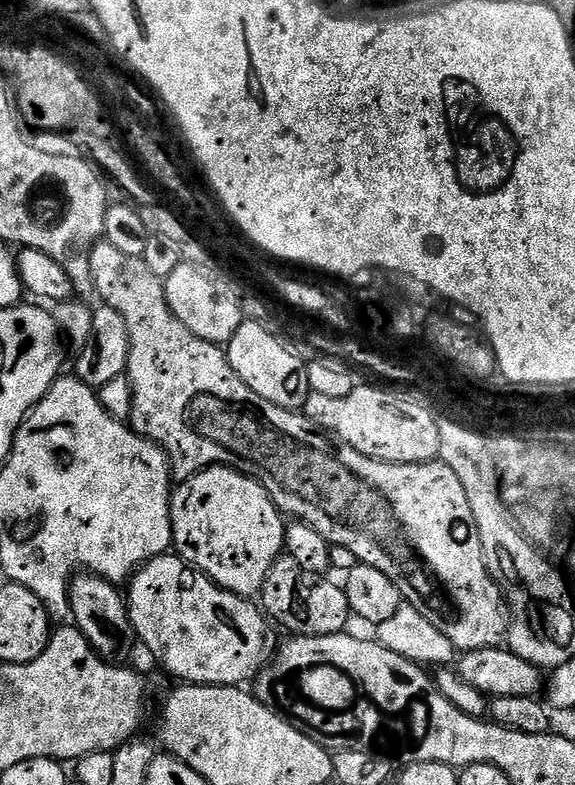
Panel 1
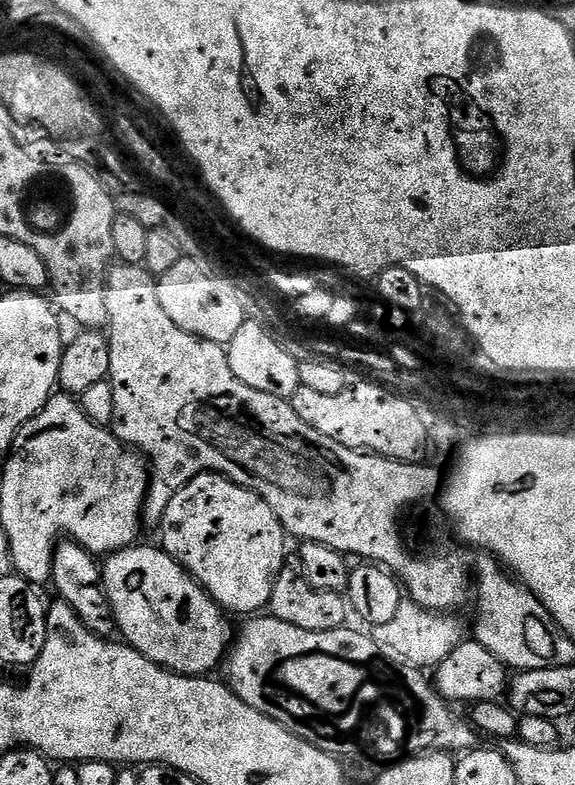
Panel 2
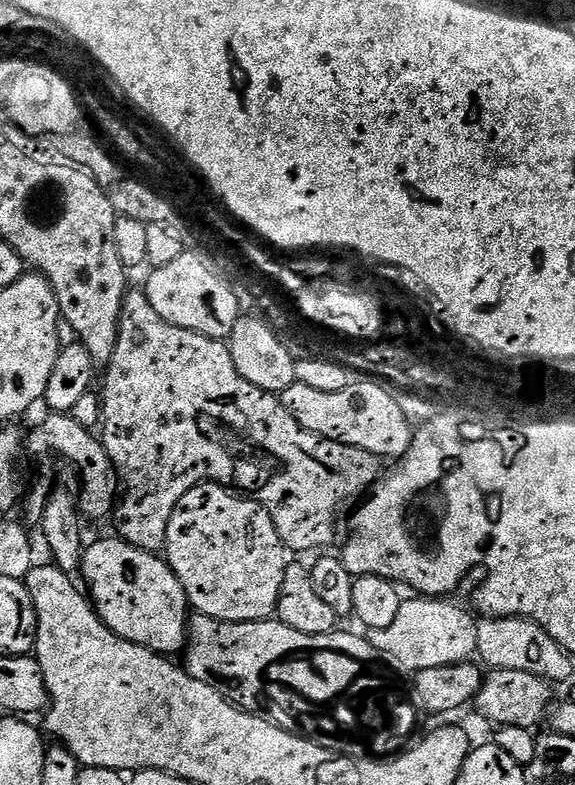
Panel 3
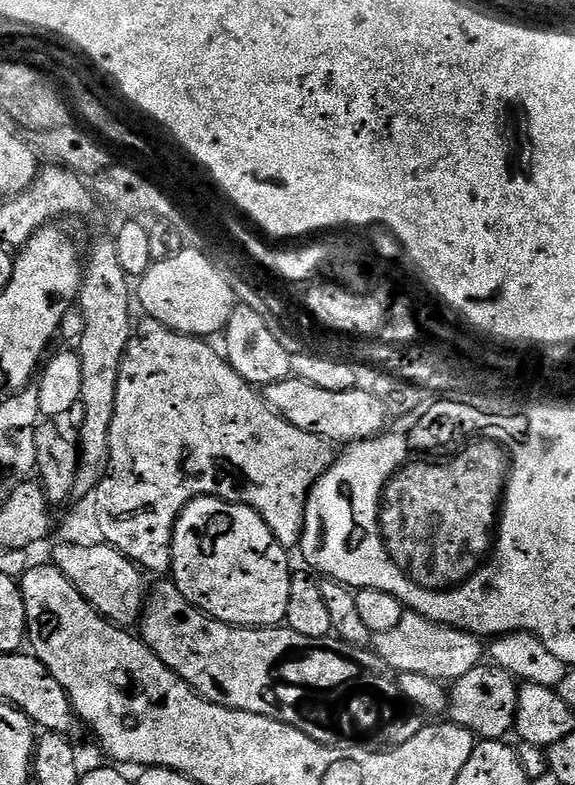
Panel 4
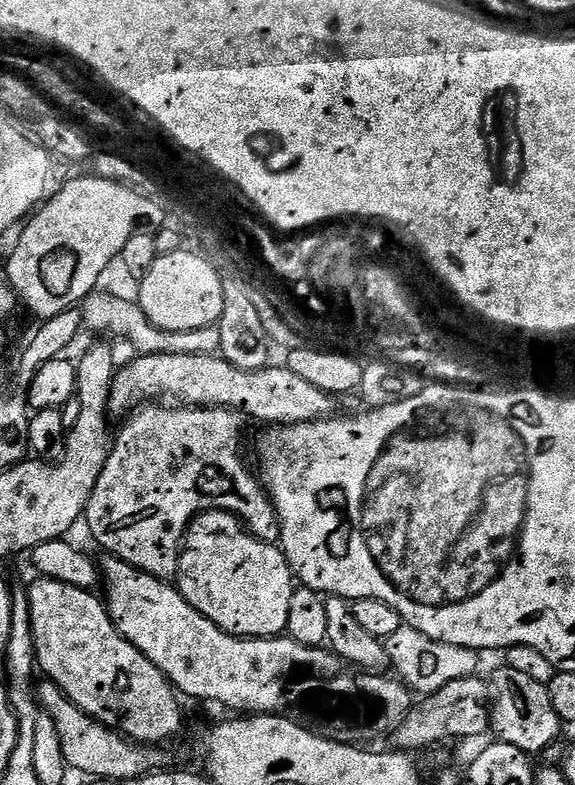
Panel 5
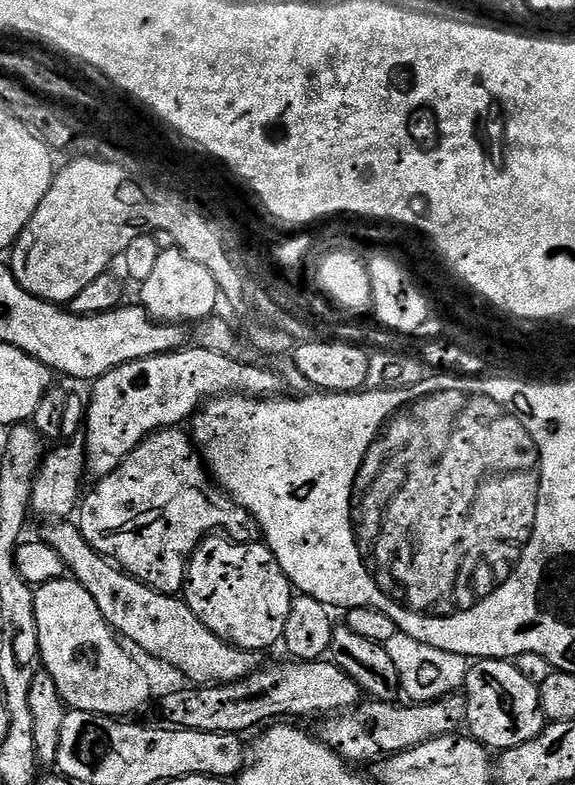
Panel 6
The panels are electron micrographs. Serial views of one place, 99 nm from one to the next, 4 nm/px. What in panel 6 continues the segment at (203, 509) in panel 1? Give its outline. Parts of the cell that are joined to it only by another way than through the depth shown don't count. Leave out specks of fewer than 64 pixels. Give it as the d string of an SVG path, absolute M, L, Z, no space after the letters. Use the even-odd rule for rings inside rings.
M213 534L198 545L196 553L192 555L192 561L188 563L188 578L184 582L182 599L184 603L190 606L190 610L194 610L194 614L198 614L198 622L202 622L202 626L206 626L206 630L210 630L218 638L222 638L225 644L233 644L234 647L241 648L244 652L263 654L267 648L272 648L275 644L279 645L283 641L284 631L286 630L286 618L290 618L290 606L294 599L294 589L286 578L282 566L278 566L274 554L269 550L267 544L263 542L258 544L235 544L223 534Z

